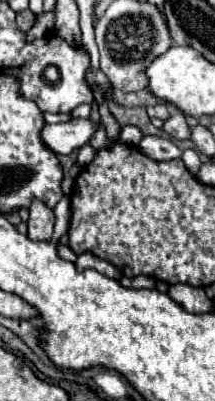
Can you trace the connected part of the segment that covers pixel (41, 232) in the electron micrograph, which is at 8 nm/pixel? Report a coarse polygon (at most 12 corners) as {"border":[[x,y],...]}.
{"border":[[35,199],[29,207],[29,237],[49,241],[55,215]]}

